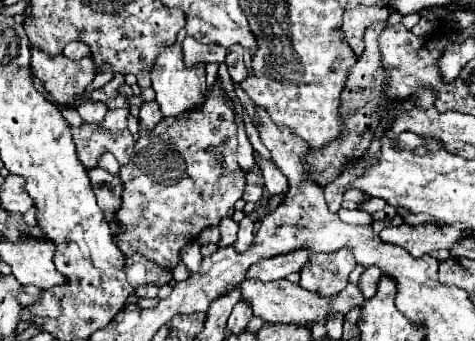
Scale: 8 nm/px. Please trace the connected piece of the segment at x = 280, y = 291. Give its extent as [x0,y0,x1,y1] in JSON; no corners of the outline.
[241,279,365,325]

